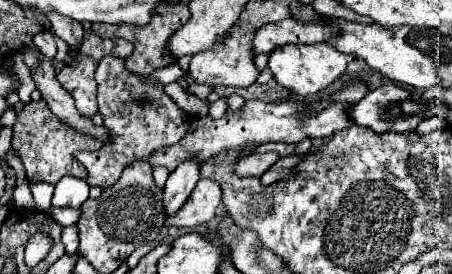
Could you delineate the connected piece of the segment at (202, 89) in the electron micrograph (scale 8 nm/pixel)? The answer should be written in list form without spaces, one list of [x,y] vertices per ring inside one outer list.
[[[185,73],[186,81],[188,83],[188,91],[199,98],[207,98],[207,96],[213,91],[213,88],[207,85],[198,84],[192,80],[189,73]]]

